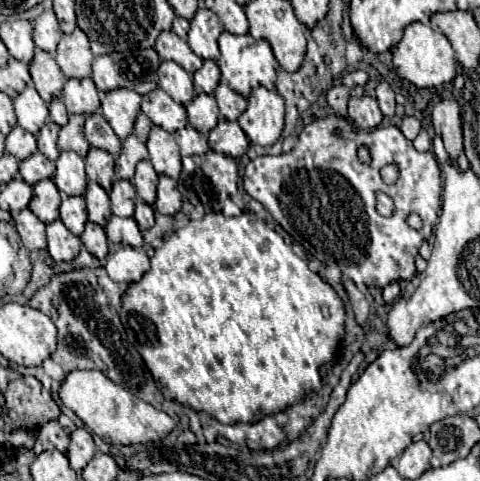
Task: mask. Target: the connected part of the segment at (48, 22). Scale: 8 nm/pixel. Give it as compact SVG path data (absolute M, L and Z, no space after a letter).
M46 11L36 19L36 23L34 23L34 43L36 43L36 47L54 55L62 35L64 33L60 31L60 25L58 25L54 11Z

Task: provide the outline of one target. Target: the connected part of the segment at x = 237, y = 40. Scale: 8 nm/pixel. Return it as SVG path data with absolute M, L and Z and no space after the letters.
M222 33L220 37L220 57L216 59L222 77L228 81L228 87L232 87L236 93L248 97L254 87L266 87L274 89L276 85L276 59L272 55L270 43L268 41L254 41L250 35L232 35L232 33Z

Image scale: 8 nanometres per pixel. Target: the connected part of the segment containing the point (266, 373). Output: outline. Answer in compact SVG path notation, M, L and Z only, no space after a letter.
M221 210L209 212L200 221L190 221L186 227L174 231L170 235L170 239L166 239L164 245L154 251L150 265L152 265L150 271L146 271L144 277L140 281L132 283L128 287L128 291L124 293L120 319L128 333L128 341L142 355L146 367L150 369L150 373L156 381L156 387L164 393L166 399L178 401L186 407L192 407L194 411L208 413L210 417L214 417L220 423L256 423L266 415L276 415L290 405L302 403L310 391L322 389L320 369L326 363L336 359L340 341L344 335L344 319L346 319L344 303L338 297L338 293L334 291L334 287L330 287L318 273L310 271L308 261L300 259L276 231L272 227L268 227L264 221L260 221L254 213L246 211L240 217L224 217Z

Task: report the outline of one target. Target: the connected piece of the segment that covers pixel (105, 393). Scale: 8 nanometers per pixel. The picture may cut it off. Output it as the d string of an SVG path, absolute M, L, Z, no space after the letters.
M72 371L60 387L60 399L70 407L96 435L110 445L132 445L160 441L176 427L176 421L164 411L154 409L150 403L138 399L124 387L112 383L100 371Z

